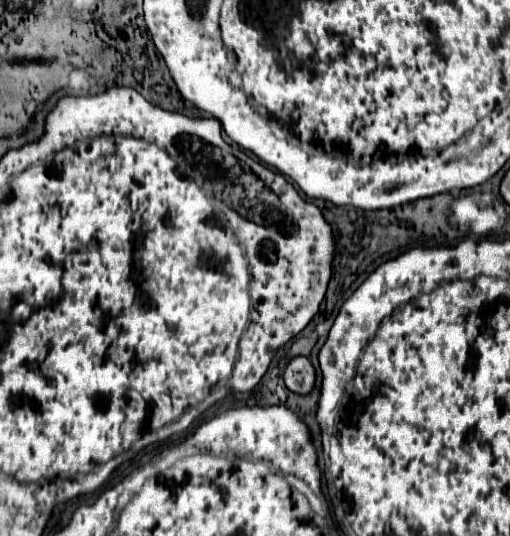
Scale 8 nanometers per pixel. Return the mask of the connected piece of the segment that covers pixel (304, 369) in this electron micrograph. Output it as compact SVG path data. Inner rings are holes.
M304 356L292 358L286 366L284 380L286 380L286 386L296 394L312 392L312 388L316 384L316 372L314 372L312 362Z

